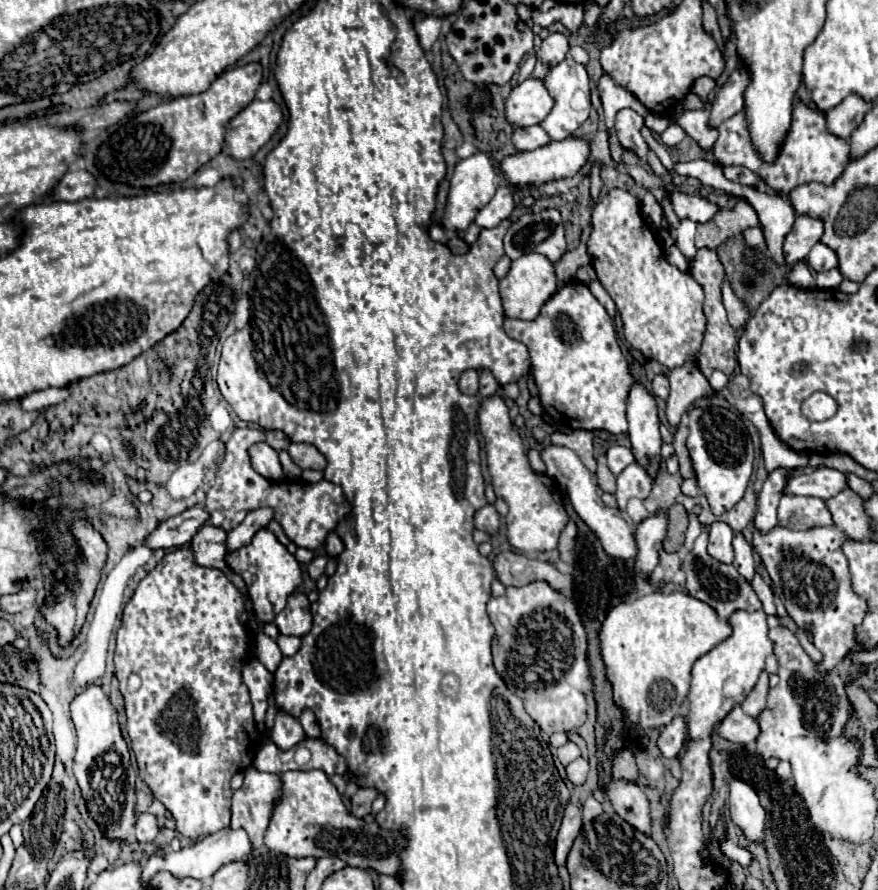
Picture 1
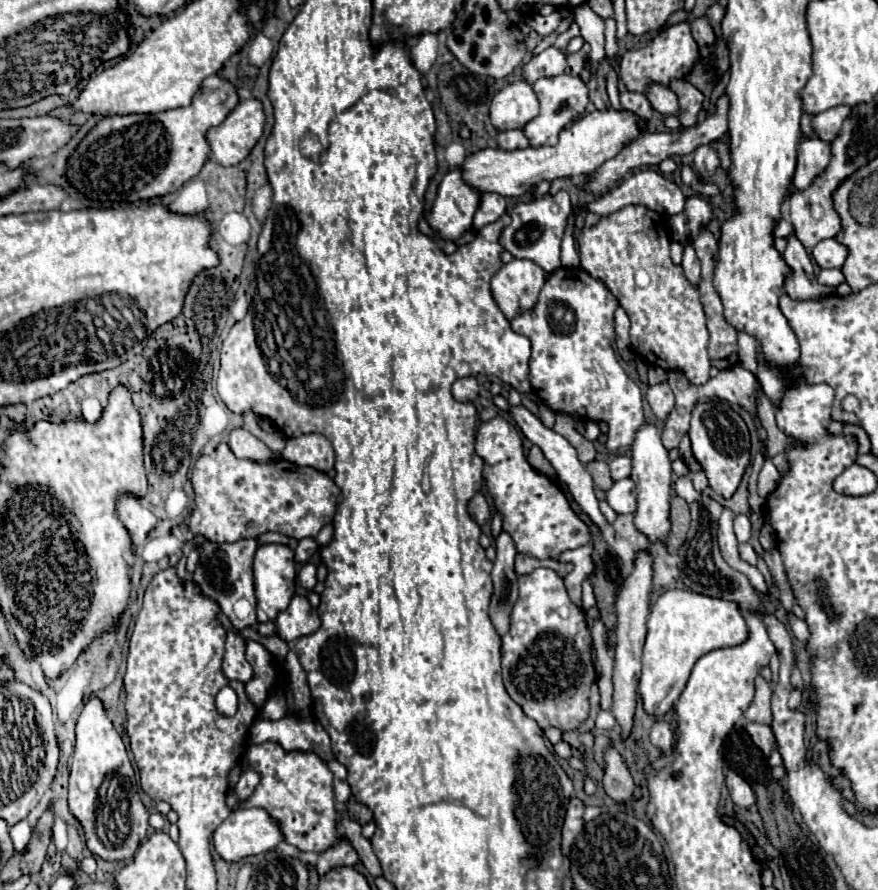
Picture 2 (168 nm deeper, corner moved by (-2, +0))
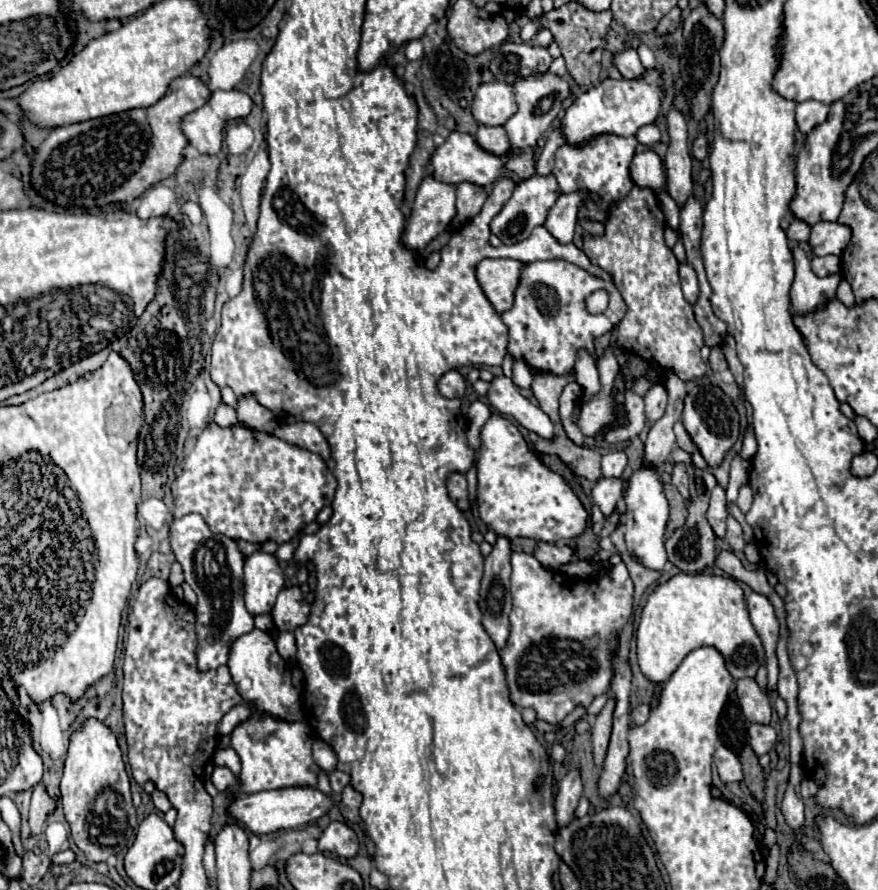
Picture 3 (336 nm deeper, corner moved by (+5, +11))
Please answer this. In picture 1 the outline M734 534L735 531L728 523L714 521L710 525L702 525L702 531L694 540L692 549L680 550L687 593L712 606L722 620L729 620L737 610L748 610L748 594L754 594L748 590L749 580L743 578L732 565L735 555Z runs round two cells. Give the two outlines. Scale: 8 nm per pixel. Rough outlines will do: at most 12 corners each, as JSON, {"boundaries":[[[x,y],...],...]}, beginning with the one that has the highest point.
{"boundaries":[[[728,523],[709,525],[708,555],[732,564],[735,531]],[[709,525],[680,550],[690,596],[722,620],[748,610],[749,580],[708,555]]]}

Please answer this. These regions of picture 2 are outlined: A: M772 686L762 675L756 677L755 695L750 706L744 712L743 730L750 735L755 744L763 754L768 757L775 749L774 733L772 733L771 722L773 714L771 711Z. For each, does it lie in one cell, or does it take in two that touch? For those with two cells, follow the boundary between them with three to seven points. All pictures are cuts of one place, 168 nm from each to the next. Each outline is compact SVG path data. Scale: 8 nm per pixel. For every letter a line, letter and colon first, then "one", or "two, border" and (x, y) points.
A: two, border (744, 721), (760, 721), (770, 725)

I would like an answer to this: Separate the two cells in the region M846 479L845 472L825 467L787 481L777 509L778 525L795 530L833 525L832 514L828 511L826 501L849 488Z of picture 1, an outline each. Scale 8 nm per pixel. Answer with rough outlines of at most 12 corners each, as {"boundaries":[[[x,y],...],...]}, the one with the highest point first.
{"boundaries":[[[821,468],[787,481],[784,493],[825,501],[849,488],[846,473]],[[782,494],[778,525],[809,530],[833,525],[826,501]]]}

